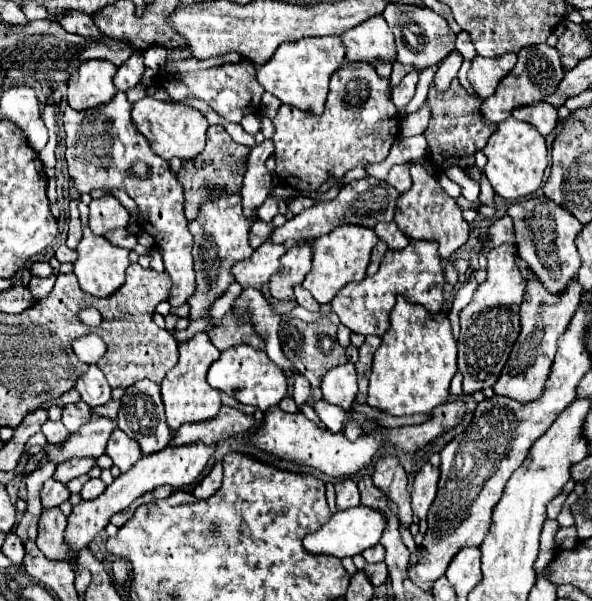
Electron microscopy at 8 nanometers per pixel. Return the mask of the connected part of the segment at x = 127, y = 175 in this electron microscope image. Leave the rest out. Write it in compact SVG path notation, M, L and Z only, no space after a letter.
M120 92L112 98L112 102L96 106L96 110L78 112L66 106L62 120L66 130L68 174L80 194L102 188L122 188L138 204L138 224L154 238L156 246L162 250L164 268L174 284L168 302L170 306L182 306L196 292L192 234L188 230L188 220L184 214L184 188L180 186L168 162L152 154L148 140L134 128L132 122L124 124L122 118L130 118L130 102L126 94Z

